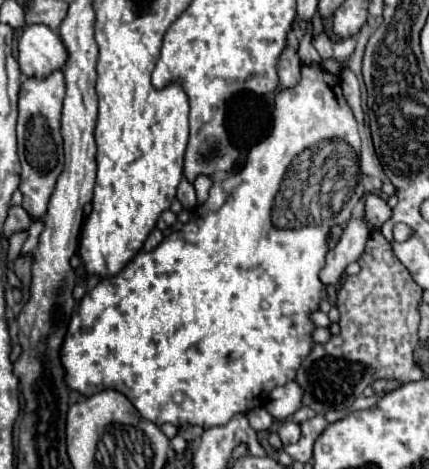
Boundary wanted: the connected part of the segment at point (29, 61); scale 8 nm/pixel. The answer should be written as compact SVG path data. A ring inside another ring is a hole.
M25 25L19 33L19 69L27 77L45 77L55 69L63 69L67 59L67 51L57 33L53 33L47 25Z

